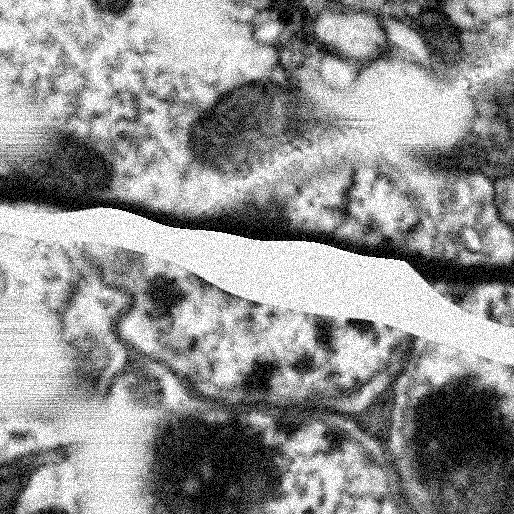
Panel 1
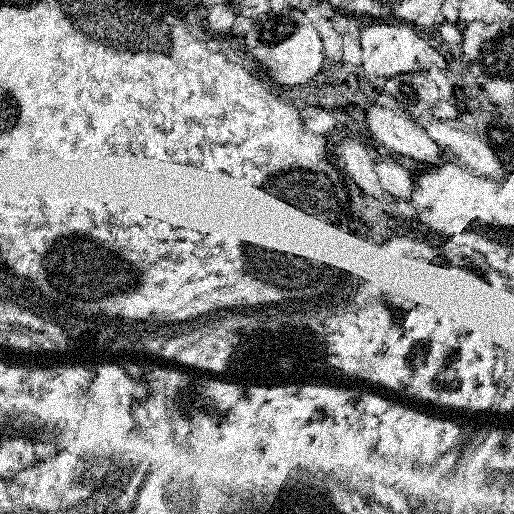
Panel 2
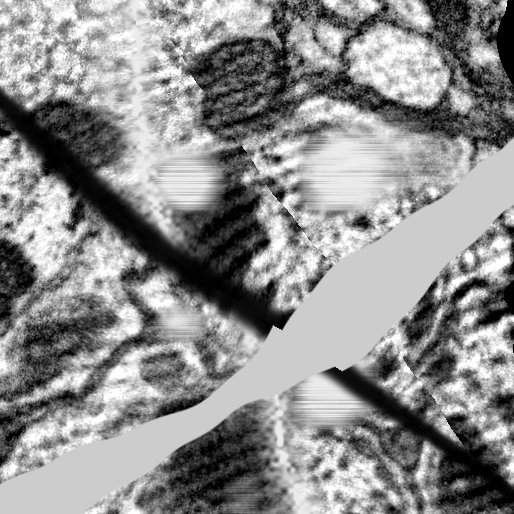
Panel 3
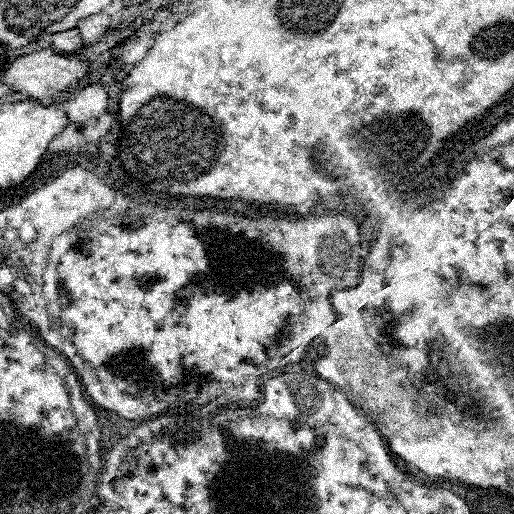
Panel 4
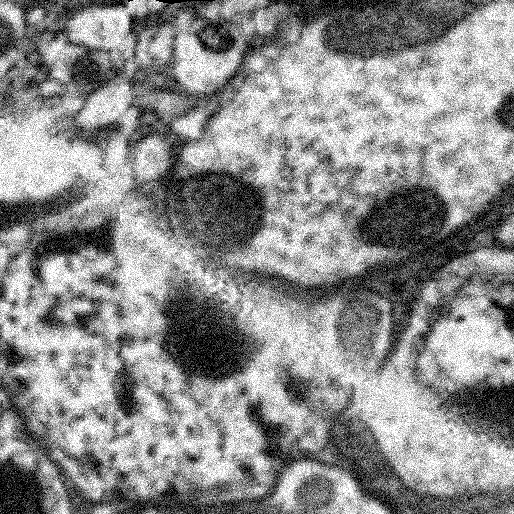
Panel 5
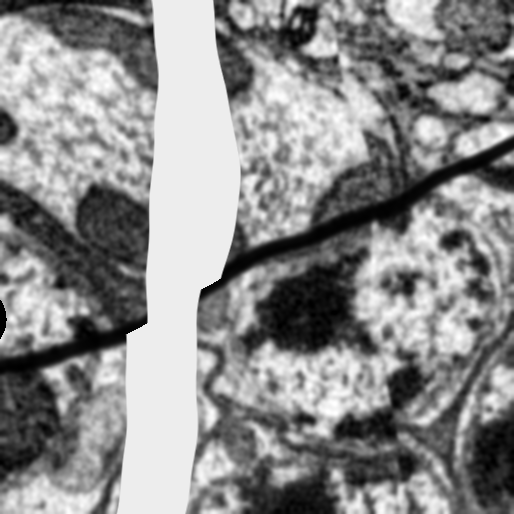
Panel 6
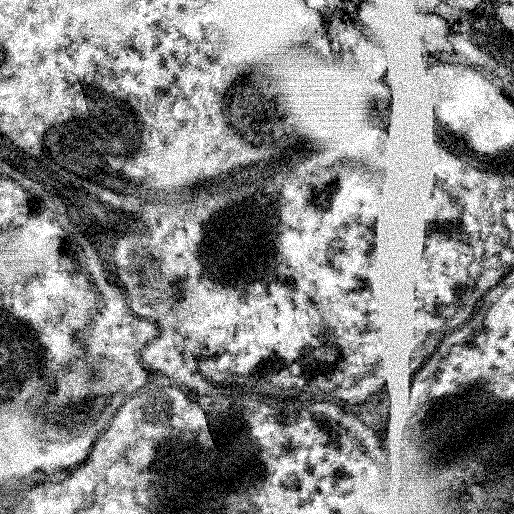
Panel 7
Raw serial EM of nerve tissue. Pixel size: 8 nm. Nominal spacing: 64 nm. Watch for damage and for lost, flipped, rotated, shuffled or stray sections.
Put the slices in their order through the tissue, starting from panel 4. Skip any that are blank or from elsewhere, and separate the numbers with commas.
4, 6, 7, 1, 3, 2, 5

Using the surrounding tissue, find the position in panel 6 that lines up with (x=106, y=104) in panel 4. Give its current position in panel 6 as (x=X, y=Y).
(x=419, y=137)

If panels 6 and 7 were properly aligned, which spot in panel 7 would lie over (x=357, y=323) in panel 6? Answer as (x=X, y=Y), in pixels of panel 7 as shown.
(x=281, y=263)

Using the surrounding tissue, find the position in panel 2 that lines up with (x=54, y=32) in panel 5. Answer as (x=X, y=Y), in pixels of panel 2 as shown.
(x=433, y=50)

